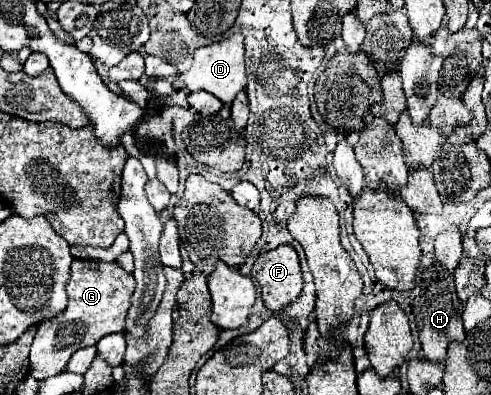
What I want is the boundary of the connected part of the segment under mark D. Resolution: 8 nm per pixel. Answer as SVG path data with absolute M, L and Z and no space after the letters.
M233 34L227 40L197 48L193 54L193 64L187 70L187 74L183 76L185 86L191 92L197 90L205 90L211 92L213 96L217 96L225 106L229 106L233 102L233 98L237 96L239 90L245 88L247 84L247 74L245 74L245 46L243 46L243 36L241 34Z

